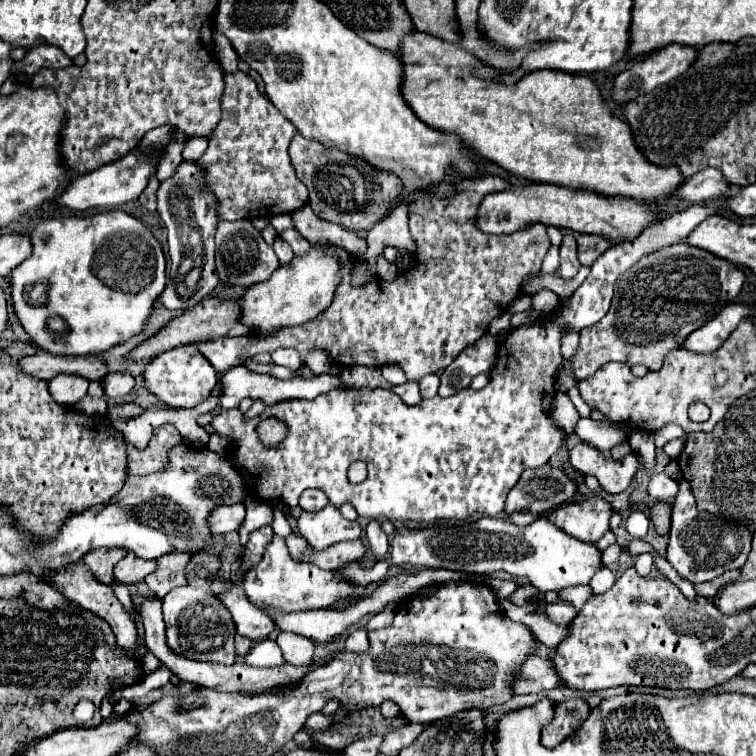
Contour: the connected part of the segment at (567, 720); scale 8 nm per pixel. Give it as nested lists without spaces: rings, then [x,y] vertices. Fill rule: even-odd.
[[[571,699],[565,703],[555,705],[555,717],[549,725],[541,731],[541,745],[543,747],[557,747],[563,739],[567,739],[571,733],[583,725],[583,721],[589,715],[589,705],[583,699]]]

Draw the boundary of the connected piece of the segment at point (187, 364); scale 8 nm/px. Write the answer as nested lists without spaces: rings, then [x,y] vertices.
[[[185,345],[185,347],[177,347],[177,349],[159,353],[155,359],[151,359],[145,365],[145,371],[141,373],[141,377],[143,377],[145,387],[155,397],[159,397],[159,401],[169,409],[195,407],[201,401],[205,401],[209,397],[211,389],[217,385],[215,369],[193,345]]]

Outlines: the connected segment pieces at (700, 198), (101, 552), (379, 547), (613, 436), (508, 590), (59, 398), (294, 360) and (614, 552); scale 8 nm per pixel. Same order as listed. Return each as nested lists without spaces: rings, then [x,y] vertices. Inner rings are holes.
[[[707,167],[699,173],[695,173],[693,177],[685,179],[683,185],[679,185],[679,189],[675,189],[675,193],[671,197],[685,199],[691,203],[703,203],[707,199],[711,199],[711,201],[725,199],[727,193],[729,193],[729,185],[723,179],[721,171]]]
[[[93,549],[83,557],[83,563],[93,571],[93,575],[102,583],[114,583],[113,569],[119,559],[123,559],[125,549]]]
[[[369,521],[369,525],[367,525],[365,531],[367,531],[369,547],[371,547],[375,559],[383,559],[383,557],[387,555],[387,551],[389,551],[389,539],[387,539],[387,535],[383,533],[379,521]]]
[[[581,419],[581,421],[577,421],[577,425],[573,427],[573,433],[575,433],[581,441],[585,441],[585,443],[589,443],[589,445],[605,451],[605,453],[607,453],[613,445],[619,445],[619,443],[627,441],[627,435],[625,435],[623,431],[619,431],[615,425],[597,423],[597,421],[591,421],[591,419]]]
[[[493,579],[493,581],[489,581],[489,587],[493,589],[493,593],[495,593],[499,599],[505,599],[505,597],[509,597],[511,593],[515,593],[515,589],[519,587],[519,583],[517,583],[517,581]]]
[[[63,377],[59,385],[49,385],[49,391],[57,403],[75,405],[87,395],[89,383],[81,377]]]
[[[277,349],[271,353],[271,357],[273,357],[275,365],[283,365],[291,371],[297,371],[303,365],[299,359],[299,353],[295,353],[295,349]]]
[[[617,543],[609,545],[609,547],[603,551],[603,565],[609,567],[609,565],[615,563],[621,555],[623,555],[623,547],[621,547],[621,545],[617,545]]]

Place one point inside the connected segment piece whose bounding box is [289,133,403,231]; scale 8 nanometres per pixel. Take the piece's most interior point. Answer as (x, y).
(345, 190)

